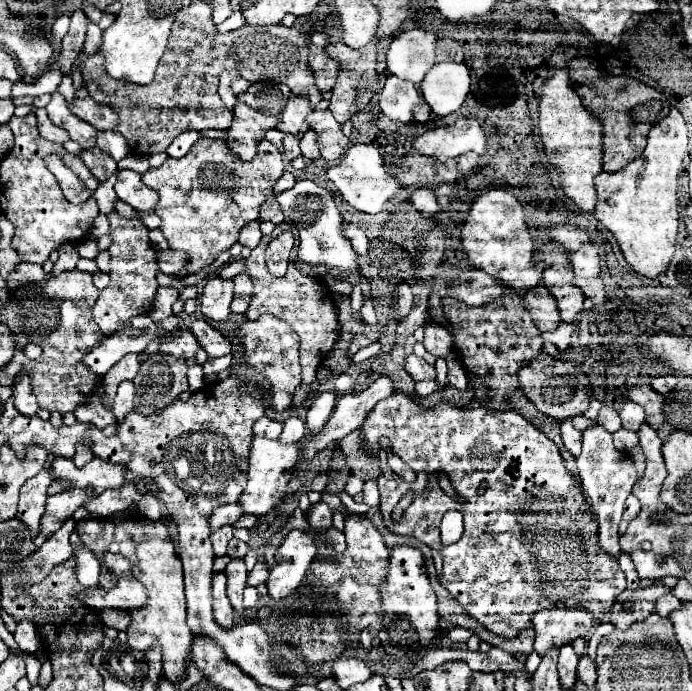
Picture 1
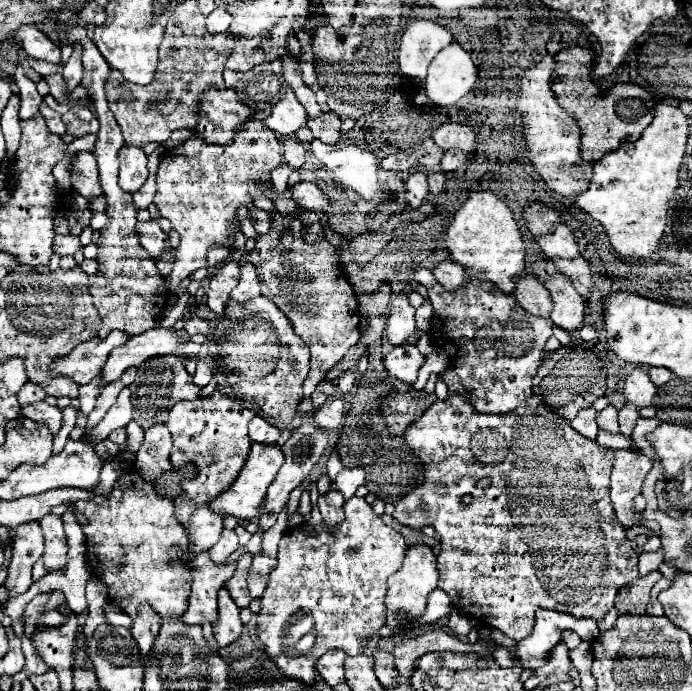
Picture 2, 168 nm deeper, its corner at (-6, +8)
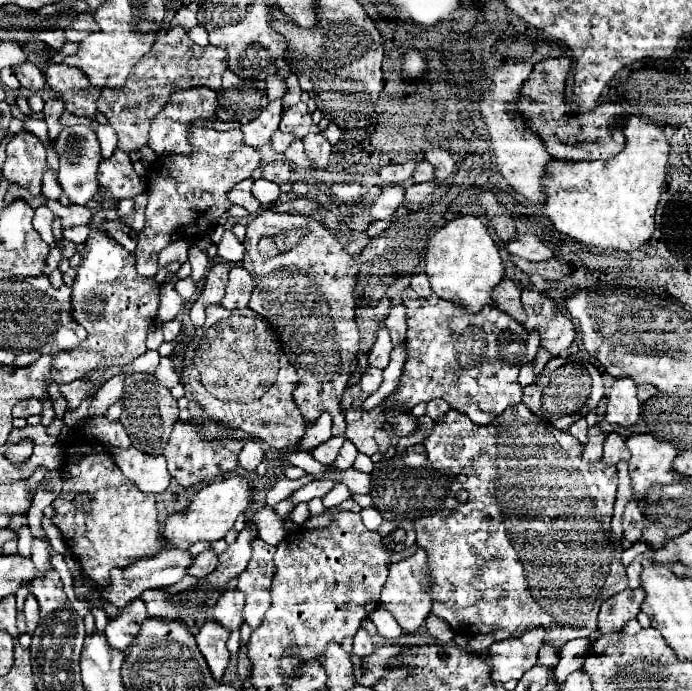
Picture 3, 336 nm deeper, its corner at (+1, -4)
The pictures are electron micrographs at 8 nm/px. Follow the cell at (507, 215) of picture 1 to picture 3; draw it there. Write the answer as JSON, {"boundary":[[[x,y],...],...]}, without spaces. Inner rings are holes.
{"boundary":[[[473,214],[459,216],[433,234],[425,254],[425,264],[425,274],[429,276],[429,282],[433,282],[433,292],[443,300],[465,304],[473,312],[479,312],[487,304],[495,304],[491,292],[505,276],[505,264],[497,244],[481,218]]]}

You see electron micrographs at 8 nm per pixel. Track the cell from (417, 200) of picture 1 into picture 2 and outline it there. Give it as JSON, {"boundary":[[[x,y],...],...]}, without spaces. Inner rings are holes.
{"boundary":[[[410,174],[404,182],[404,196],[412,208],[418,208],[428,198],[428,180],[424,174]]]}

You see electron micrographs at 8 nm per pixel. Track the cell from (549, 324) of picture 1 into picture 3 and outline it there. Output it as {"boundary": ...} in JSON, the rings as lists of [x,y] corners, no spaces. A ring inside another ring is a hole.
{"boundary":[[[503,278],[497,288],[493,288],[493,300],[497,302],[497,308],[501,308],[505,314],[515,318],[519,324],[525,324],[527,314],[521,304],[521,290],[517,284],[509,278]]]}

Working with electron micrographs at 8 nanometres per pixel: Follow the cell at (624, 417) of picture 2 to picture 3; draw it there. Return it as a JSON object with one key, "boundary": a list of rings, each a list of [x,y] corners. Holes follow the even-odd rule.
{"boundary":[[[611,432],[607,436],[607,442],[605,442],[603,460],[607,464],[617,464],[619,460],[627,460],[627,458],[629,458],[629,450],[625,448],[625,438],[617,432]]]}

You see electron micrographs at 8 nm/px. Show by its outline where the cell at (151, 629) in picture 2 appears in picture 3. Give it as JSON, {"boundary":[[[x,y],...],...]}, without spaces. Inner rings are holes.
{"boundary":[[[141,598],[131,600],[125,606],[125,612],[121,612],[121,616],[109,620],[109,624],[105,628],[109,646],[125,652],[137,640],[137,632],[141,630],[141,624],[145,622],[145,618],[147,618],[145,602]]]}

